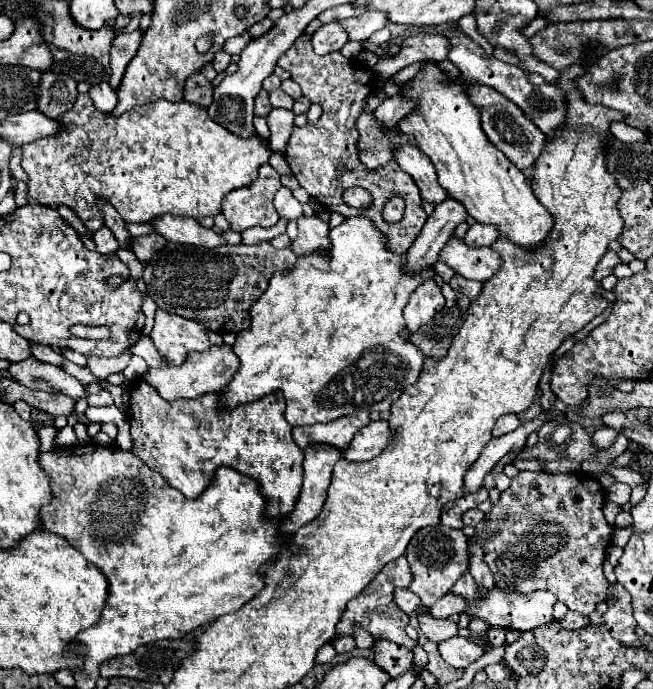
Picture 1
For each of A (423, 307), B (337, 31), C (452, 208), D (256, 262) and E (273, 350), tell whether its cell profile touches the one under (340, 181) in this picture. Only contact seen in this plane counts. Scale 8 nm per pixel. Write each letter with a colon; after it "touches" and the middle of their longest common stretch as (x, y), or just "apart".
A: apart
B: touches (317, 52)
C: touches (416, 235)
D: apart
E: touches (379, 231)

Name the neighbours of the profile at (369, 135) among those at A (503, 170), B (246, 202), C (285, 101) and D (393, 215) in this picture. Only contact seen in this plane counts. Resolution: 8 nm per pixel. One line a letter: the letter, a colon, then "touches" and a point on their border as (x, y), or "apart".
A: touches (408, 134)
B: apart
C: apart
D: apart

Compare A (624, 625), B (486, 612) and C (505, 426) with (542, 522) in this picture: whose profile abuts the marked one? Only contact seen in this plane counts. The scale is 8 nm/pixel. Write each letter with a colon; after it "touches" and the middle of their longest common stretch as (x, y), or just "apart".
A: touches (606, 593)
B: touches (528, 592)
C: apart

